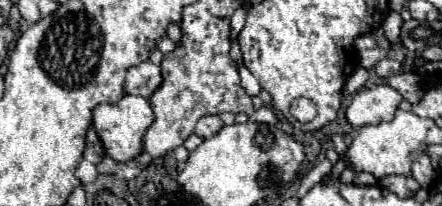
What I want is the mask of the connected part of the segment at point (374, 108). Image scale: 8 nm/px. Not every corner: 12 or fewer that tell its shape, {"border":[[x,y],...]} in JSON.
{"border":[[387,84],[363,88],[345,110],[355,128],[393,120],[403,96]]}

